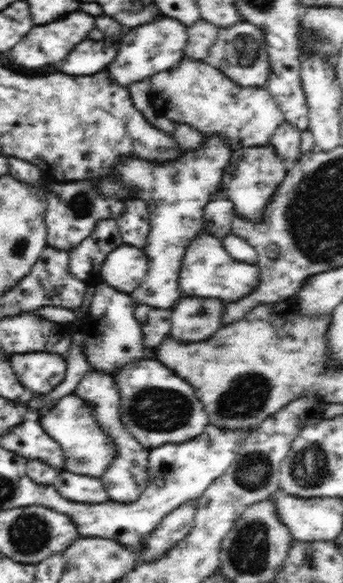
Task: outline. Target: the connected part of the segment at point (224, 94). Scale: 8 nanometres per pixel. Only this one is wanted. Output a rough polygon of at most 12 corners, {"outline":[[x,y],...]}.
{"outline":[[184,57],[153,74],[160,118],[266,146],[285,121],[269,90]]}

